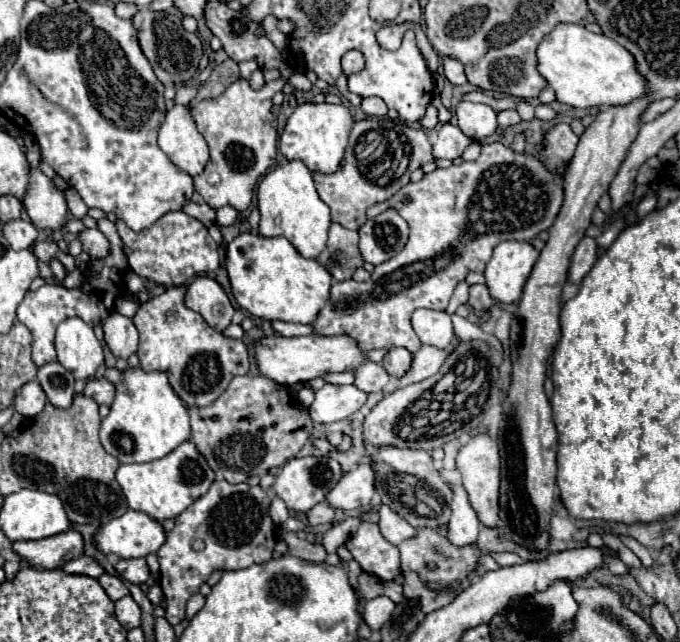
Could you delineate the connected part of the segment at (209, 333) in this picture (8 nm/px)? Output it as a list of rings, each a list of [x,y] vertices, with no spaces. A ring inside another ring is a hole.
[[[184,286],[168,288],[164,294],[138,306],[132,322],[140,334],[138,358],[144,372],[164,372],[170,386],[188,406],[208,406],[230,384],[234,376],[248,374],[250,358],[242,340],[222,336],[206,320],[184,306]]]

